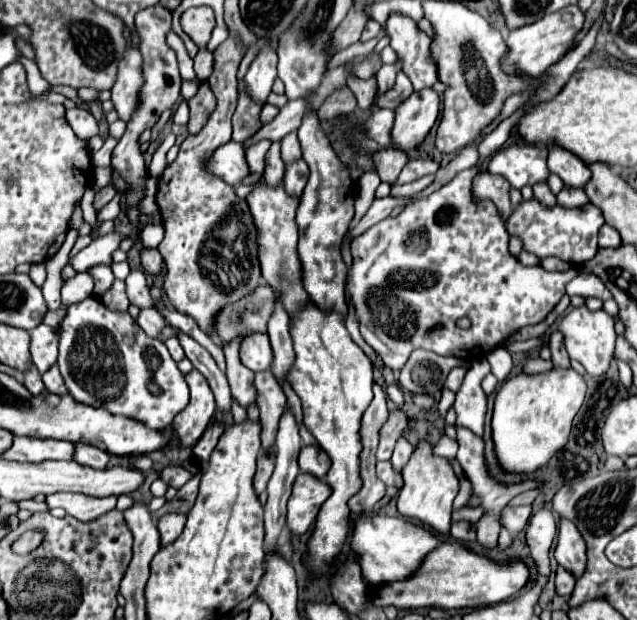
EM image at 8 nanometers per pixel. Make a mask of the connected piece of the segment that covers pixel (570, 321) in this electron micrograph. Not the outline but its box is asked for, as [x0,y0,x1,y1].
[558,306,616,376]

